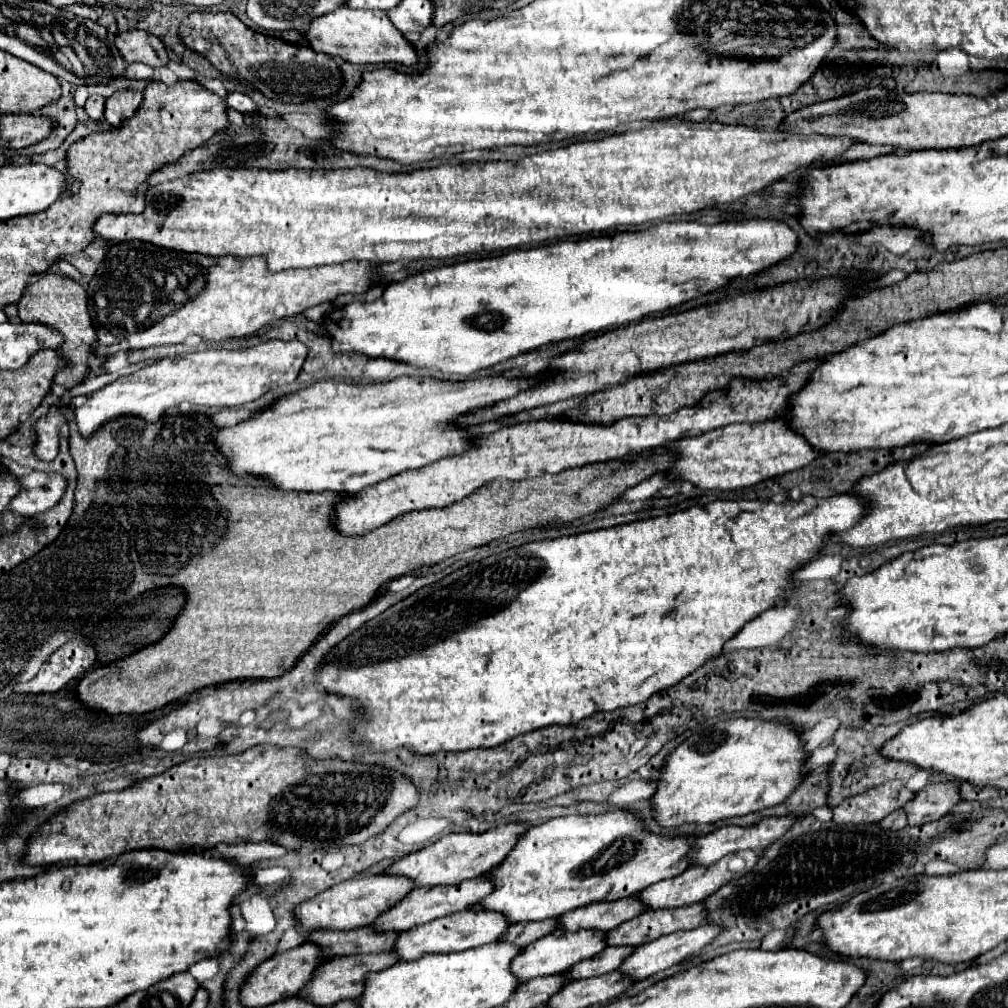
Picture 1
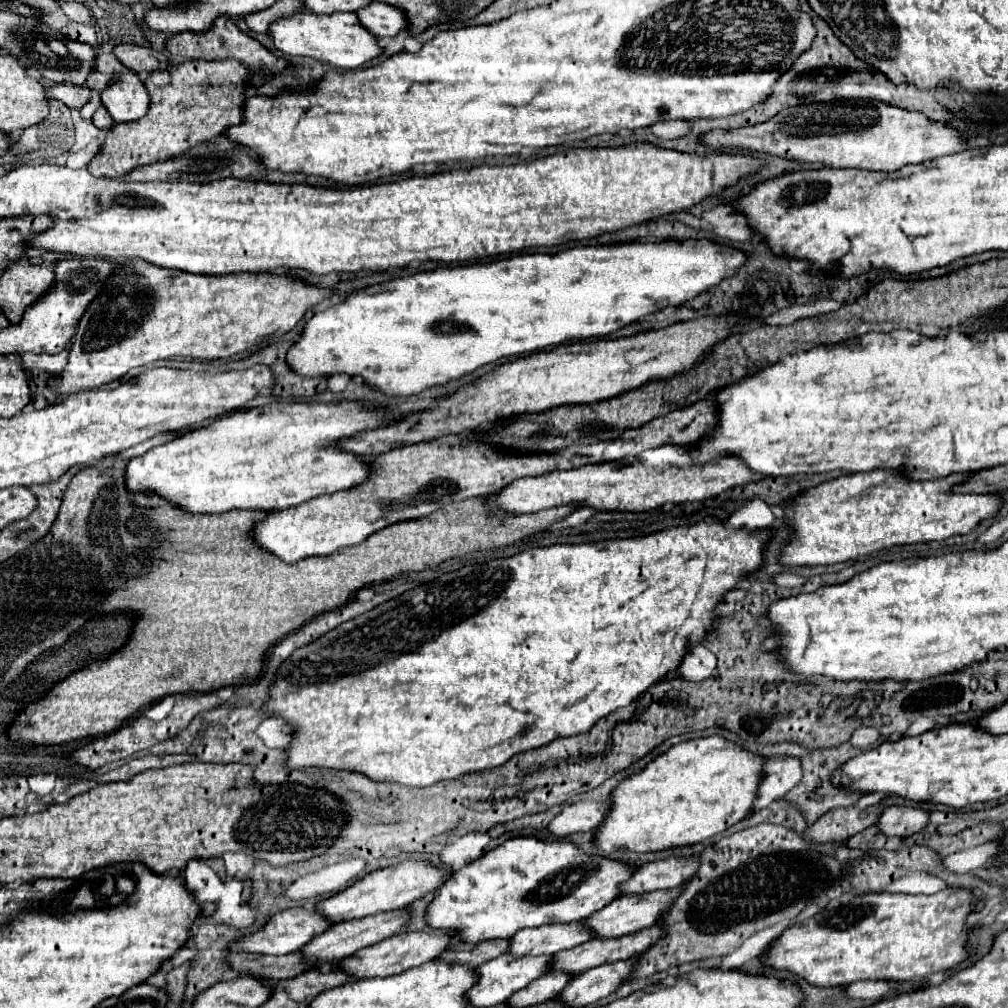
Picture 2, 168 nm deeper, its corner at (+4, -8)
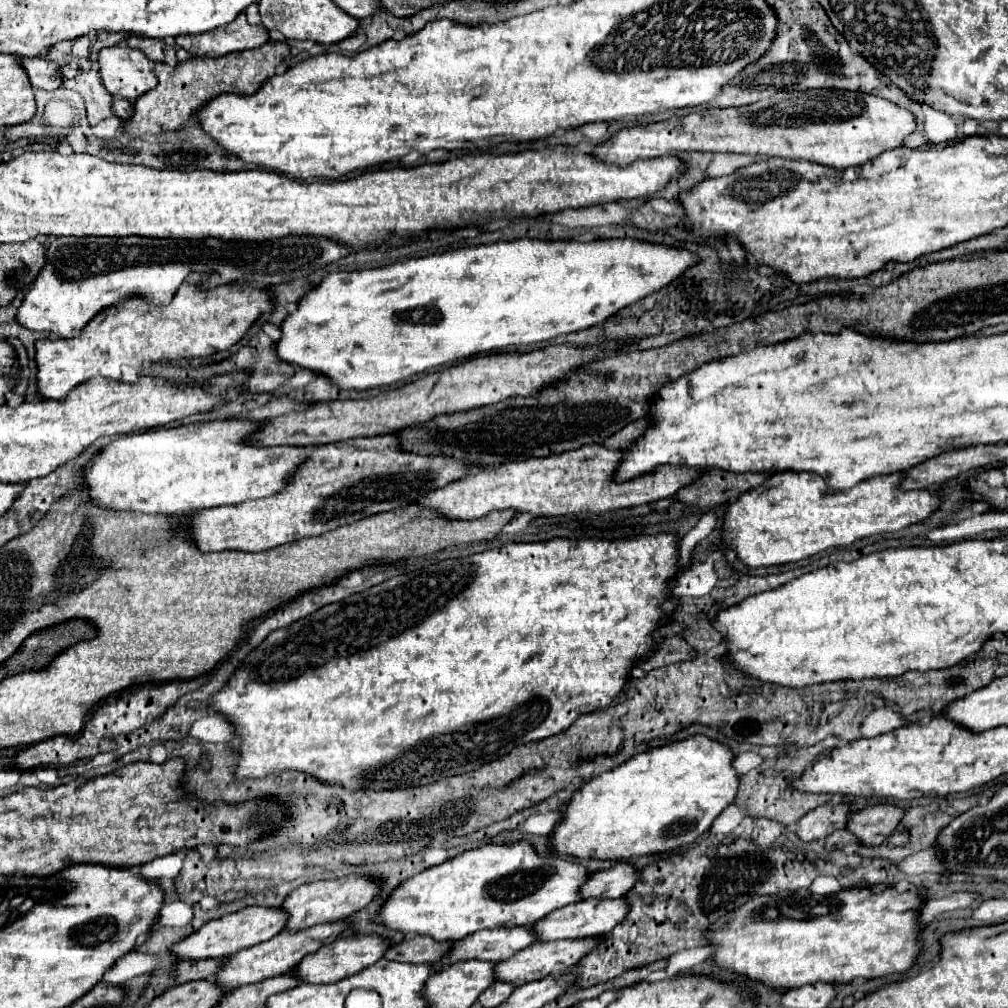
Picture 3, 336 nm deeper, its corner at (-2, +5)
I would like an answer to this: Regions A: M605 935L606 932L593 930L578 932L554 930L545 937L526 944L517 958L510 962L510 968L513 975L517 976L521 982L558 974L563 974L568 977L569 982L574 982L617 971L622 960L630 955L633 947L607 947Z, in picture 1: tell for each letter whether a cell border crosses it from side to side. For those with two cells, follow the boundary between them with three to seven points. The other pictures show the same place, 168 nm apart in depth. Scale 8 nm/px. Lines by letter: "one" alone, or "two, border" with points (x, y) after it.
A: two, border (606, 947), (598, 954), (578, 961), (563, 973)

